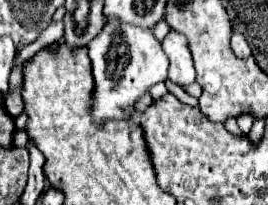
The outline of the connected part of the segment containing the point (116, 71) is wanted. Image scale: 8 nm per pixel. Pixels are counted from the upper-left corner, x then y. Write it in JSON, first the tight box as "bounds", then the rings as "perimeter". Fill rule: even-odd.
{"bounds":[89,18,169,124],"perimeter":[[[105,18],[105,26],[97,38],[89,44],[89,56],[93,62],[95,92],[91,98],[91,112],[95,124],[103,124],[107,118],[123,120],[135,112],[135,100],[149,92],[149,88],[167,78],[169,58],[161,48],[161,42],[153,36],[153,30],[143,30],[141,26],[113,22]]]}

